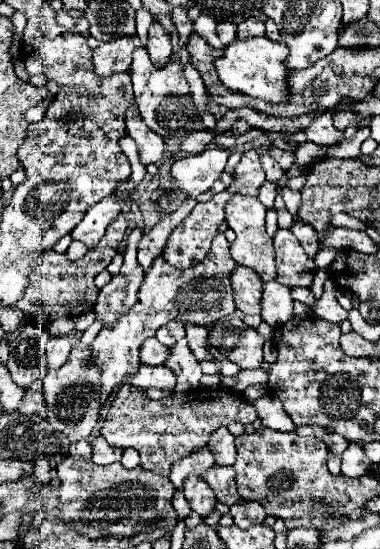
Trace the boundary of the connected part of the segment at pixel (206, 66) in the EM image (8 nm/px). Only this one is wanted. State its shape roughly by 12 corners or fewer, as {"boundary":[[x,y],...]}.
{"boundary":[[192,31],[186,51],[204,79],[206,93],[224,95],[214,61],[222,51],[210,47]]}

